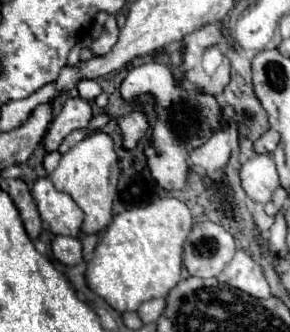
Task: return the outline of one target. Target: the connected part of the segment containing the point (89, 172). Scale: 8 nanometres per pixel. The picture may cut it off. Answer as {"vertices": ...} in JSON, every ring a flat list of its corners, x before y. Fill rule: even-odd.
{"vertices":[[101,131,85,137,75,147,71,147,61,157,57,169,49,175,55,189,69,193,85,213,85,219,81,225,81,233,85,235,101,233,109,225,113,197,117,191,117,177,119,177,119,167,117,167,117,155,113,151,113,139]]}

